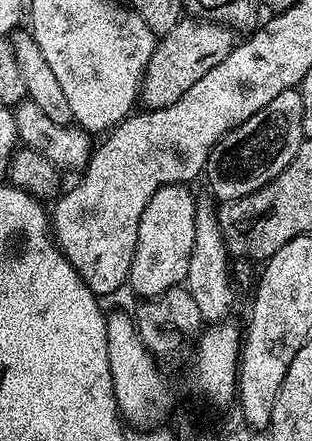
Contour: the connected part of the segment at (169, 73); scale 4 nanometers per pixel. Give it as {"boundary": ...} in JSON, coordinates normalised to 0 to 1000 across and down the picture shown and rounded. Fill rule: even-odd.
{"boundary":[[[590,36],[545,73],[510,79],[481,145],[468,145],[462,177],[449,184],[446,229],[471,247],[503,249],[583,227],[583,209],[599,209],[619,190],[635,190],[686,145],[712,145],[737,127],[750,102],[747,70],[734,61],[644,45],[625,36]]]}

